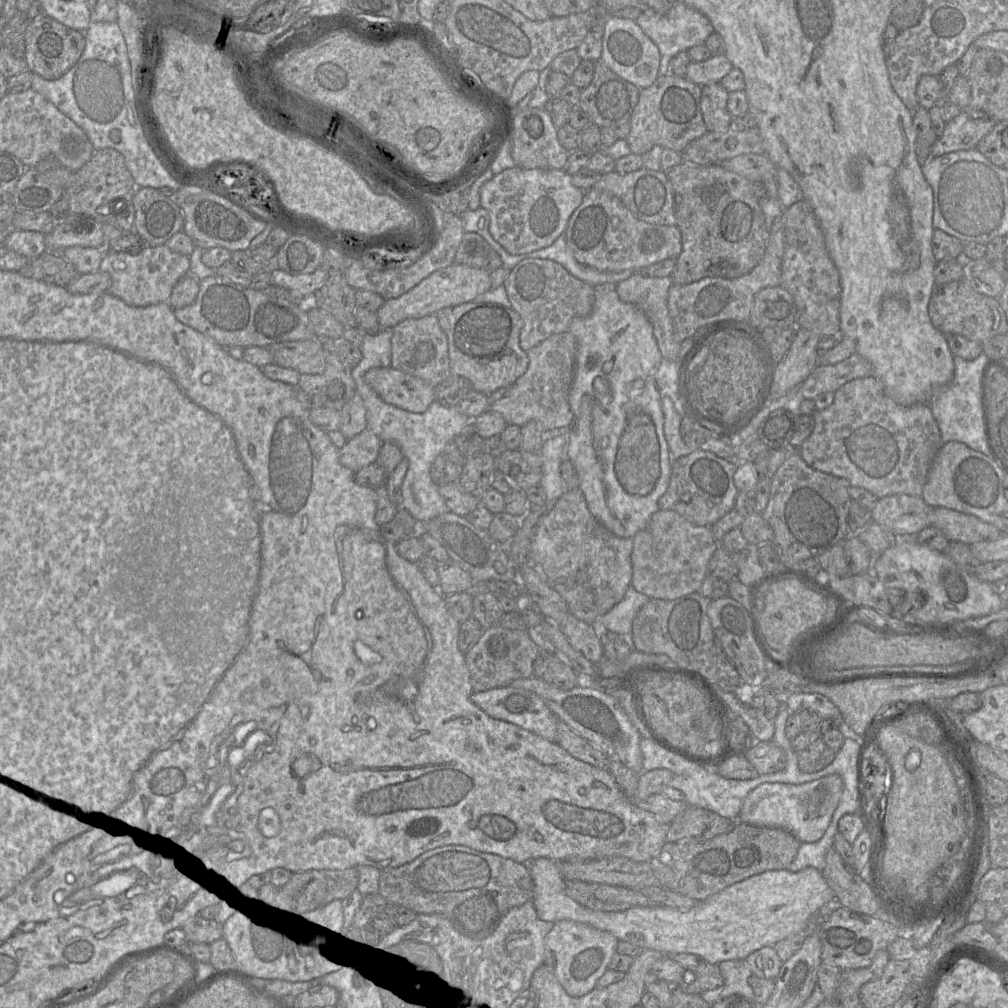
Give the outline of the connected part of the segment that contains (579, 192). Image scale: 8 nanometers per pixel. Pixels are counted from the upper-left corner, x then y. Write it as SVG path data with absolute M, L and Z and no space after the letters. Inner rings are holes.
M515 166L513 168L507 168L502 172L494 175L492 179L490 179L489 181L483 184L483 186L480 189L480 205L481 207L484 207L489 213L489 217L490 217L489 232L491 233L493 238L510 254L519 255L519 254L524 254L535 250L539 250L552 245L553 242L558 238L558 236L565 231L567 223L572 213L582 203L584 193L585 193L584 190L572 184L571 175L563 169L562 170L526 169L519 166Z

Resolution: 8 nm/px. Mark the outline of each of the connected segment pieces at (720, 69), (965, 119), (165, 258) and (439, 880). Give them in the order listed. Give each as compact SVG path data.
M712 55L705 61L691 61L687 66L685 77L699 86L704 86L720 82L732 68L733 65L725 55Z
M962 110L960 114L945 123L942 135L931 146L931 157L976 148L995 124L996 122L989 118L971 118Z
M165 244L146 245L137 254L105 250L100 270L111 275L112 283L108 292L128 305L144 307L168 302L176 283L189 273L190 259L189 256L177 253Z
M452 844L431 849L401 866L382 870L379 893L389 904L404 906L418 914L443 915L461 934L481 941L493 933L510 909L532 901L534 883L528 864L481 852L469 846Z

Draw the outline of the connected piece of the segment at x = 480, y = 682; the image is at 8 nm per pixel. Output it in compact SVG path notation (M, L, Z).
M500 625L485 629L480 639L465 653L473 691L509 686L517 679L533 676L533 663L539 652L526 630L510 630Z

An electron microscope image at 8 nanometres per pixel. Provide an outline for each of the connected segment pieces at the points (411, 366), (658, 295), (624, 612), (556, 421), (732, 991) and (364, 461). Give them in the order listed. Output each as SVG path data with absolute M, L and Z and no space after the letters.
M436 314L404 320L392 328L391 367L418 377L436 387L451 375L448 339Z
M640 273L615 285L621 301L639 308L653 326L653 335L663 359L677 361L680 343L674 339L672 320L668 309L668 292L672 278L647 277Z
M629 586L622 600L608 612L598 616L592 624L603 625L608 631L621 636L630 648L630 653L635 650L632 642L632 623L649 597L637 592Z
M569 331L551 335L531 348L527 352L529 364L526 372L513 384L491 393L488 396L488 410L500 414L508 424L518 425L519 427L530 421L535 421L544 430L569 428L573 420L573 413L569 404L569 392L575 375L576 352L577 340Z
M726 960L717 964L724 978L724 984L712 992L702 992L709 1000L740 996L754 1002L754 993L748 979L751 972L745 960Z
M368 428L356 435L339 449L340 463L357 472L361 468L377 462L382 442Z

